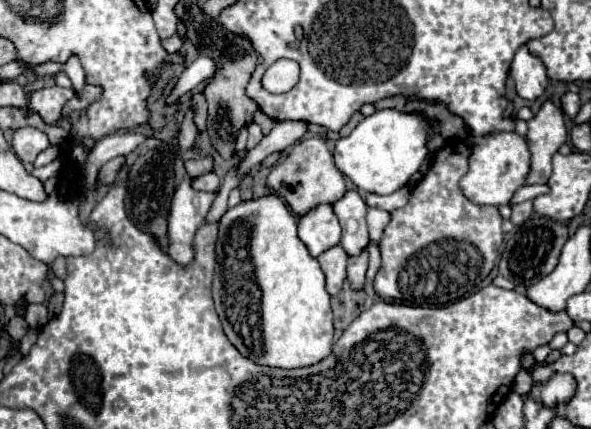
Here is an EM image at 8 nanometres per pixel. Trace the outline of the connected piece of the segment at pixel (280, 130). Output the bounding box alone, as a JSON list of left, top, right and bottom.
[239,122,307,176]

